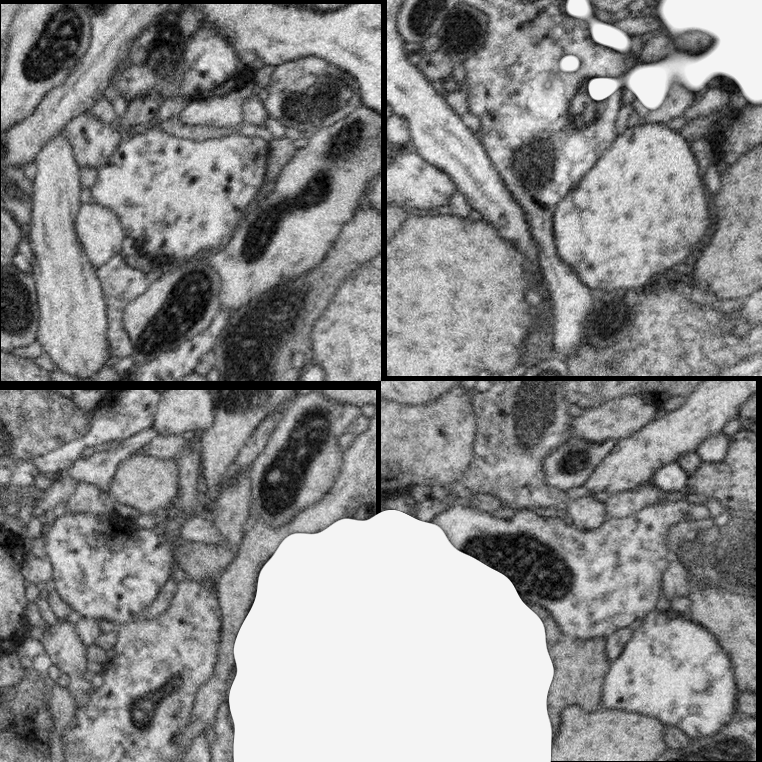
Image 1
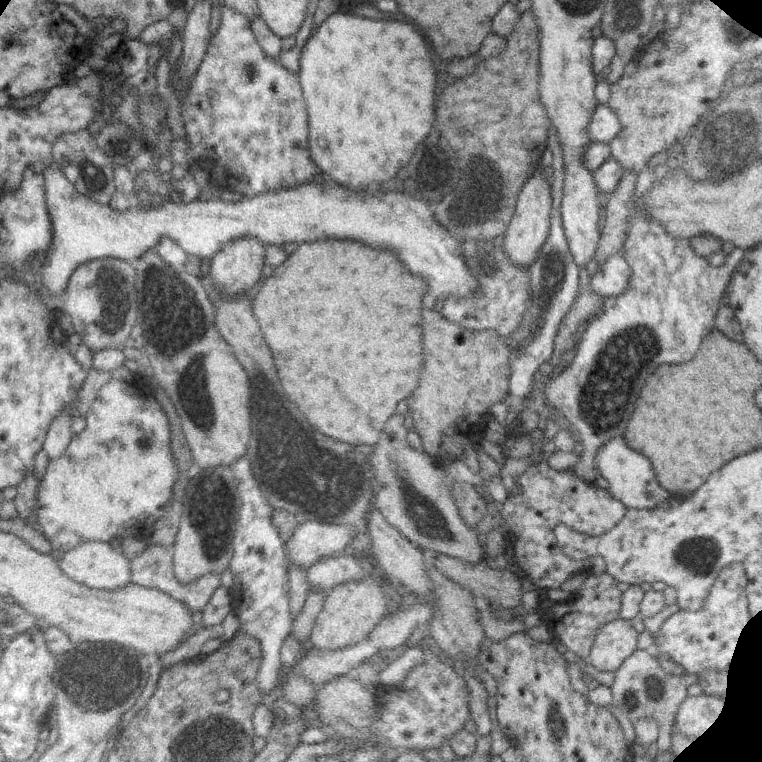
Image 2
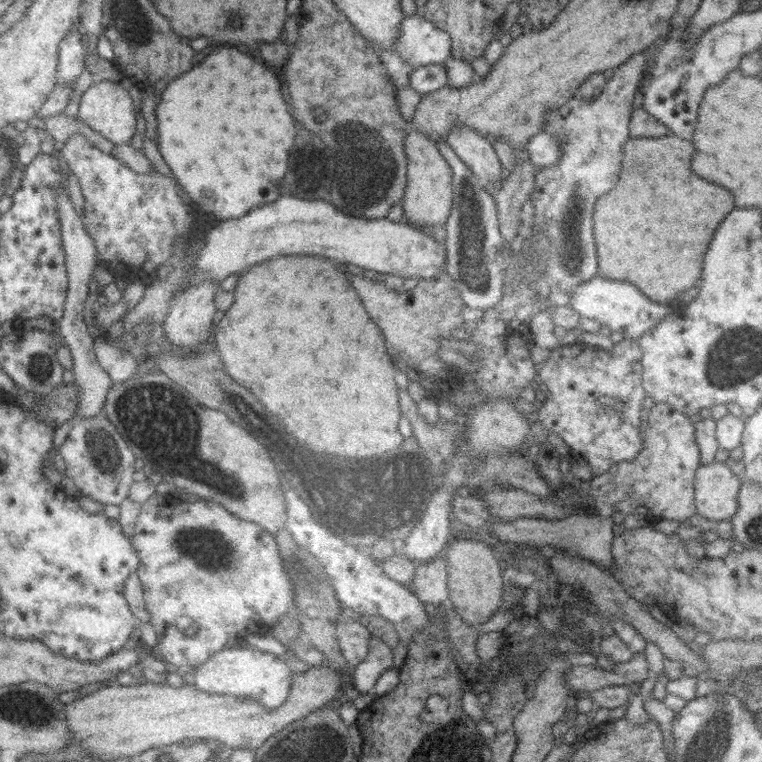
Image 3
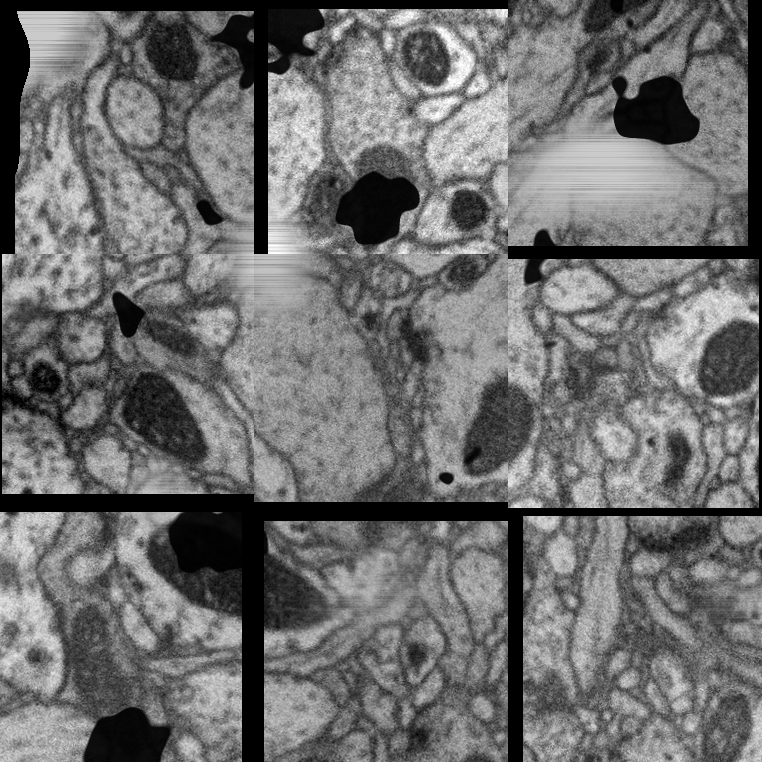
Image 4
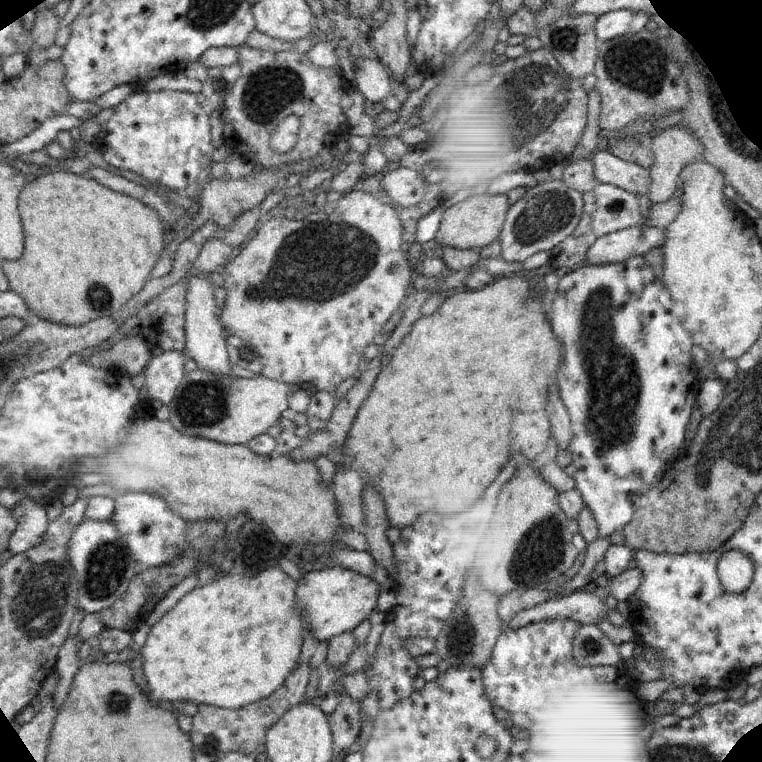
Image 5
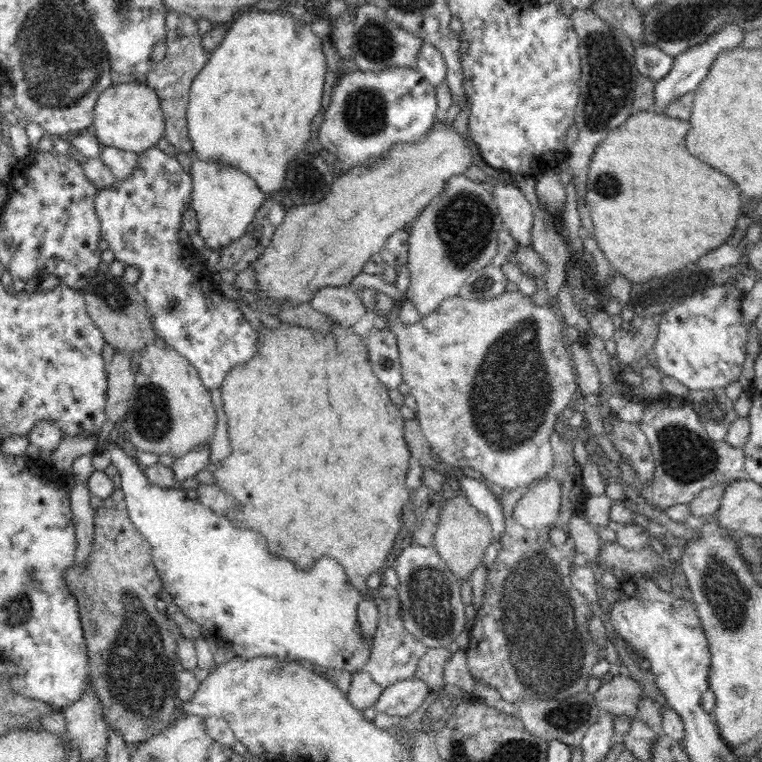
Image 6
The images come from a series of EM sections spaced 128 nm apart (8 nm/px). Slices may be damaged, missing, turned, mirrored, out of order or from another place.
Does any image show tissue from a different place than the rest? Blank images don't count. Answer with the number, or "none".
none

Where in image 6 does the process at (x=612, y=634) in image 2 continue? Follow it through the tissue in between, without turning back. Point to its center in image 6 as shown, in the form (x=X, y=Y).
(x=746, y=508)

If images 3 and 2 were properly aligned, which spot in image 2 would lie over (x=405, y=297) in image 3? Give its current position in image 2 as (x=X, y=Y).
(x=452, y=335)

